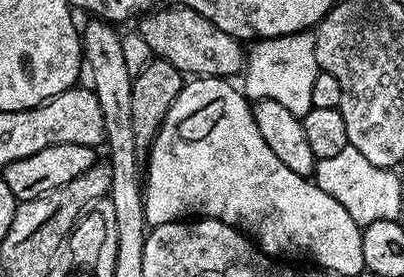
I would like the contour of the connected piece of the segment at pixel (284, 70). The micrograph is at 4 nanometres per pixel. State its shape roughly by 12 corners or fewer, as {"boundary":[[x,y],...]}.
{"boundary":[[313,34],[262,38],[247,54],[244,93],[313,109]]}

